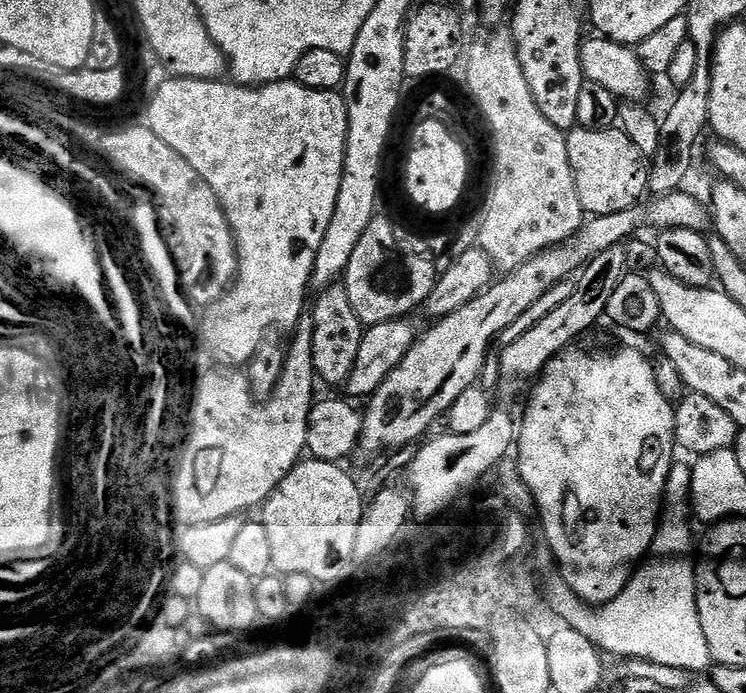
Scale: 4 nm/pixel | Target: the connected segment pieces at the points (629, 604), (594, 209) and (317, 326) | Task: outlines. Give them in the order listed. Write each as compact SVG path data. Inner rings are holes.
M675 461L667 476L664 498L667 508L650 549L654 556L656 554L666 560L645 561L640 566L642 568L629 577L618 598L597 608L587 609L588 612L580 620L579 625L585 628L587 638L599 651L622 656L624 660L652 661L697 674L711 667L713 659L709 643L698 617L695 567L690 560L680 559L689 554L694 541L687 518L691 492L691 465ZM670 558L674 559L668 560Z
M579 126L567 133L570 170L576 183L576 197L589 217L618 214L635 209L636 203L646 196L648 168L634 142L613 126L606 130L590 130Z
M343 283L331 284L319 293L316 305L311 305L312 345L314 346L314 370L321 381L328 384L347 385L350 370L358 358L358 346L362 346L365 325L360 323L354 306L350 306L350 294Z

